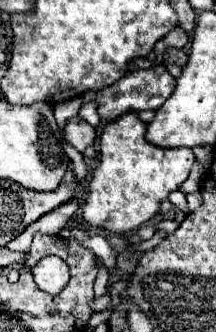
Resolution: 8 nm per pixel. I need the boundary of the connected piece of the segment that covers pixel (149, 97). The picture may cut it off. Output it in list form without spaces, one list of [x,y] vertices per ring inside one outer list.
[[[154,65],[150,69],[138,69],[132,73],[126,73],[120,81],[116,81],[114,85],[102,89],[96,97],[98,103],[98,115],[102,121],[114,121],[118,119],[118,115],[126,113],[126,111],[144,111],[144,109],[158,109],[174,91],[176,79],[168,73],[166,65]]]

